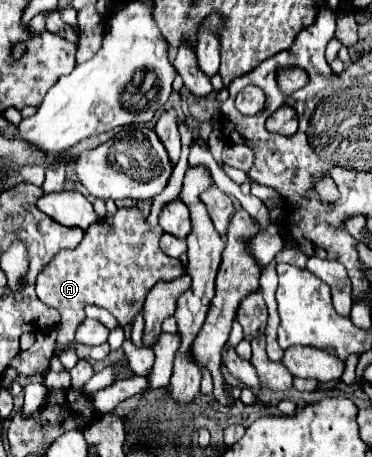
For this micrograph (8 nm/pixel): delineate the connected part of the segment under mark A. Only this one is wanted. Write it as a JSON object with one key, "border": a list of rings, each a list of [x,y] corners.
{"border":[[[120,208],[112,218],[106,216],[98,222],[94,222],[85,231],[78,248],[58,252],[44,266],[44,270],[38,274],[38,280],[36,280],[36,294],[44,304],[56,308],[62,316],[60,326],[58,326],[58,348],[60,350],[72,342],[76,328],[84,320],[84,306],[86,304],[96,304],[100,308],[106,308],[122,326],[130,326],[134,322],[134,318],[138,316],[138,312],[142,310],[146,294],[152,290],[154,284],[170,282],[170,280],[186,274],[184,264],[180,260],[168,258],[166,254],[160,252],[159,240],[163,232],[160,226],[152,228],[138,208]]]}

